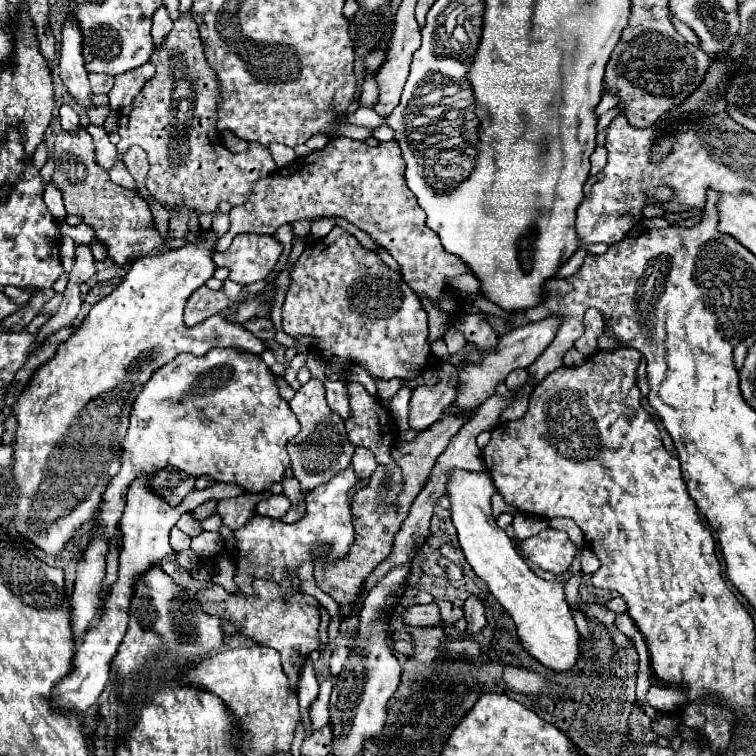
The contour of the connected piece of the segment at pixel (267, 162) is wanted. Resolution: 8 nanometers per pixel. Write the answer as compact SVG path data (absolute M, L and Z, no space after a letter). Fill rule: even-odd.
M191 12L181 14L173 22L173 30L163 48L155 50L151 60L157 66L157 74L145 82L129 106L119 110L119 144L137 144L147 152L147 190L157 202L177 206L179 214L171 216L169 234L185 238L189 232L189 212L211 212L223 200L233 206L245 202L253 180L273 174L277 166L269 150L261 144L251 144L241 154L231 154L223 148L215 126L215 110L219 104L217 78L205 62L203 44Z

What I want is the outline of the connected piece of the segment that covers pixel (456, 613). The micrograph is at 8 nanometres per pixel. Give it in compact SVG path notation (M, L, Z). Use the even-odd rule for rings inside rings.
M437 602L437 606L441 608L441 618L443 618L443 628L447 628L449 624L457 622L459 618L463 618L463 610L453 606L451 602Z

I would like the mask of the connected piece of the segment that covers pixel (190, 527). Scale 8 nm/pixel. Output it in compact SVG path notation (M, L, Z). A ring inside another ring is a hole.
M189 513L184 514L179 519L176 526L191 538L198 536L204 531L199 522L193 519Z

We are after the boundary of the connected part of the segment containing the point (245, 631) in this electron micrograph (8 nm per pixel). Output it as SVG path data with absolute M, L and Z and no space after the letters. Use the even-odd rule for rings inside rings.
M253 580L253 596L245 596L243 592L229 594L219 584L207 584L203 590L199 590L193 600L197 600L205 614L217 616L221 622L227 620L235 626L235 630L261 644L277 650L281 654L283 670L289 678L289 686L297 690L299 672L303 670L303 664L299 664L299 654L309 656L309 652L319 648L319 604L313 596L307 596L303 592L285 592L277 582L271 580Z

